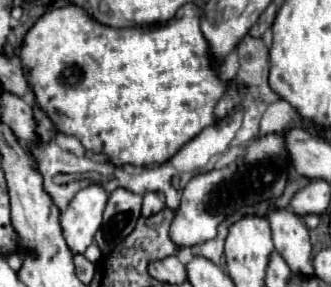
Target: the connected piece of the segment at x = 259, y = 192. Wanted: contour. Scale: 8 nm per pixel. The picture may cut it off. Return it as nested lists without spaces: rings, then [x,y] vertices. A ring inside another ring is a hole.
[[[285,131],[249,141],[233,163],[223,169],[199,173],[187,183],[179,211],[171,225],[171,239],[179,247],[193,247],[197,243],[213,239],[217,235],[217,227],[231,215],[253,209],[259,203],[271,203],[281,197],[291,169],[293,163],[285,145]]]

